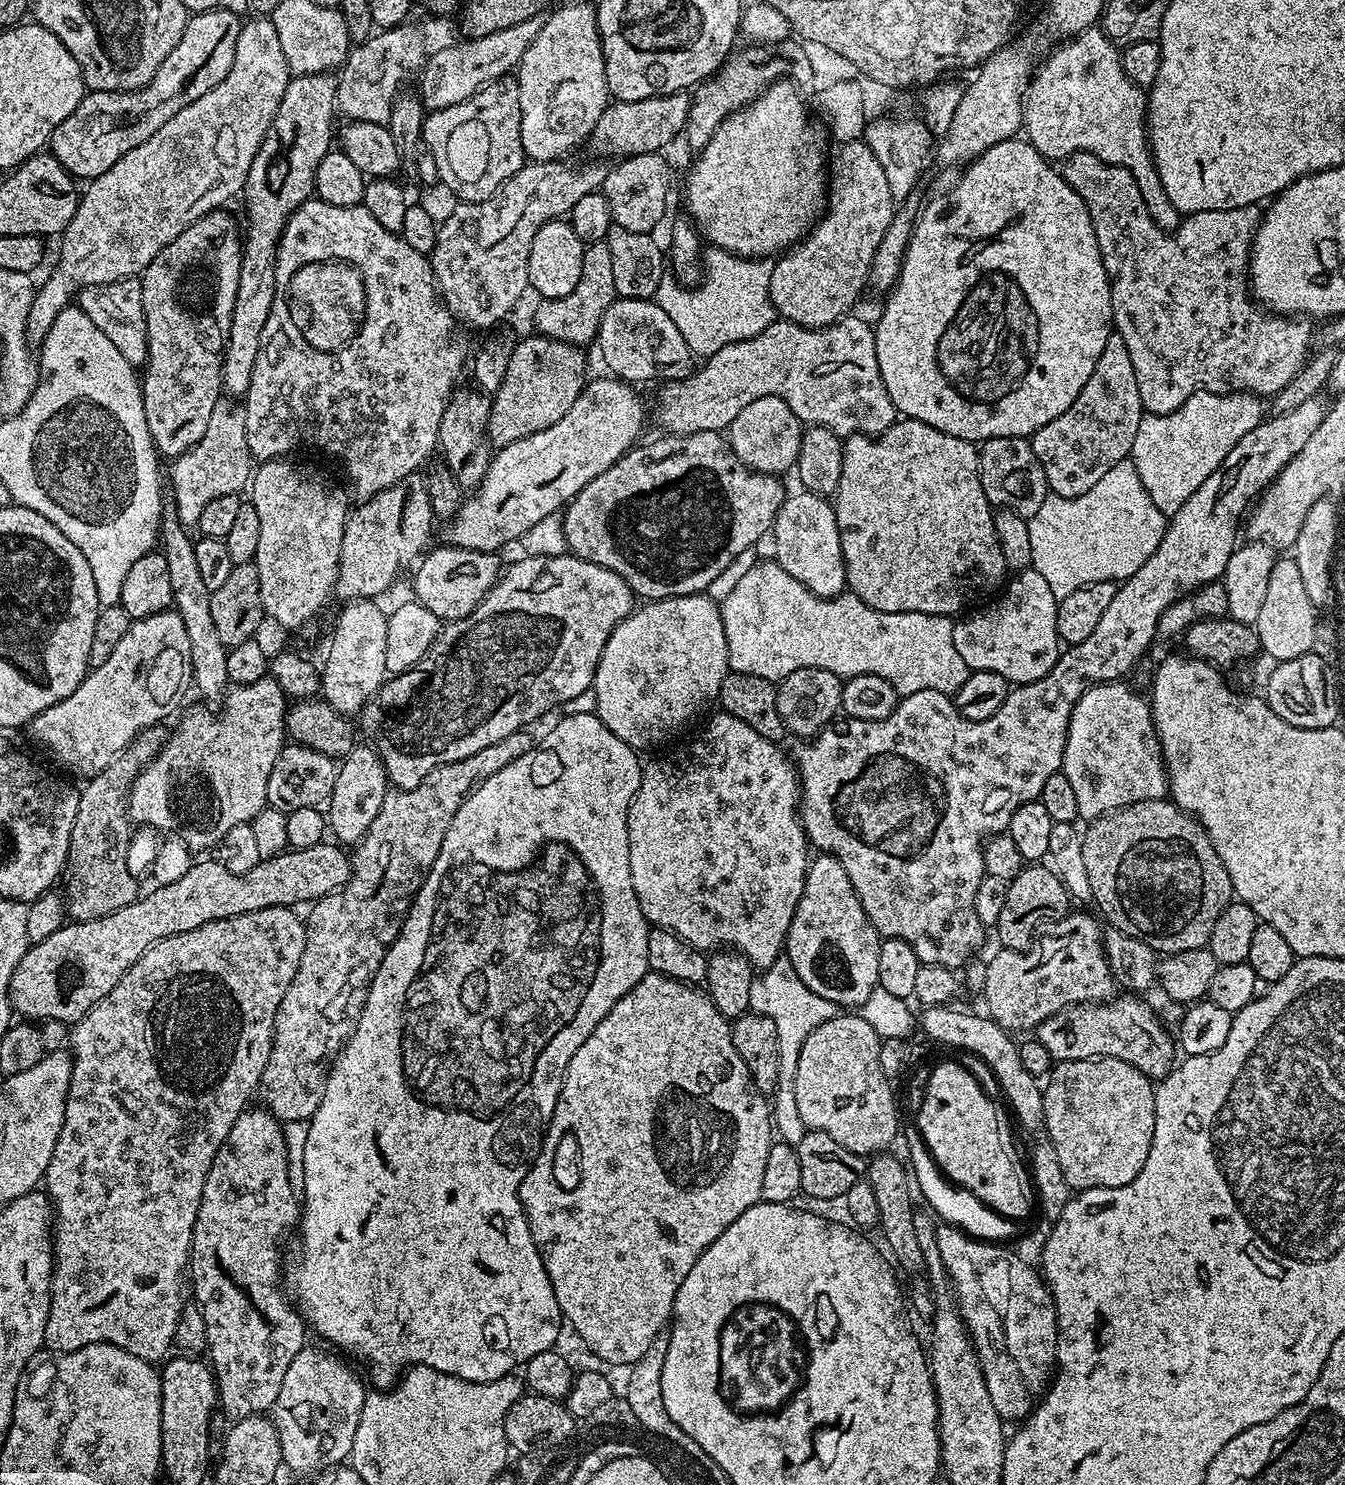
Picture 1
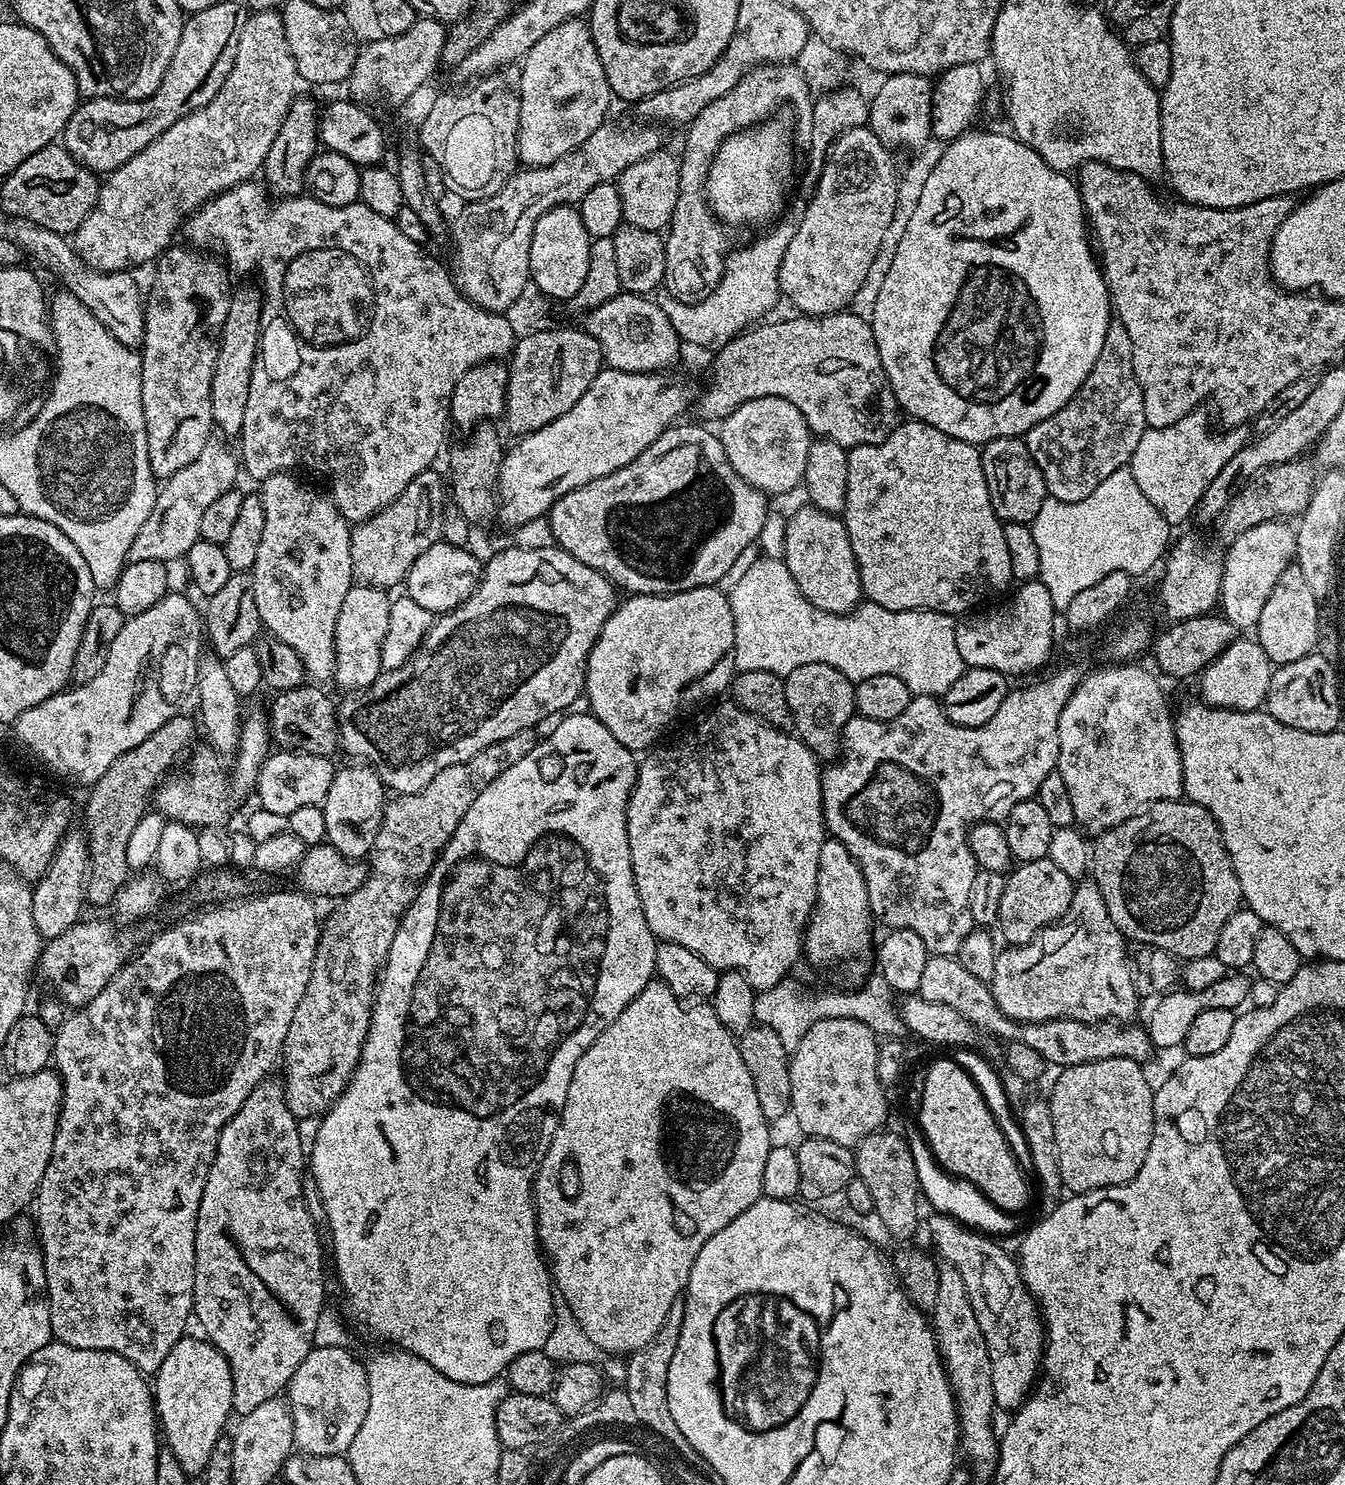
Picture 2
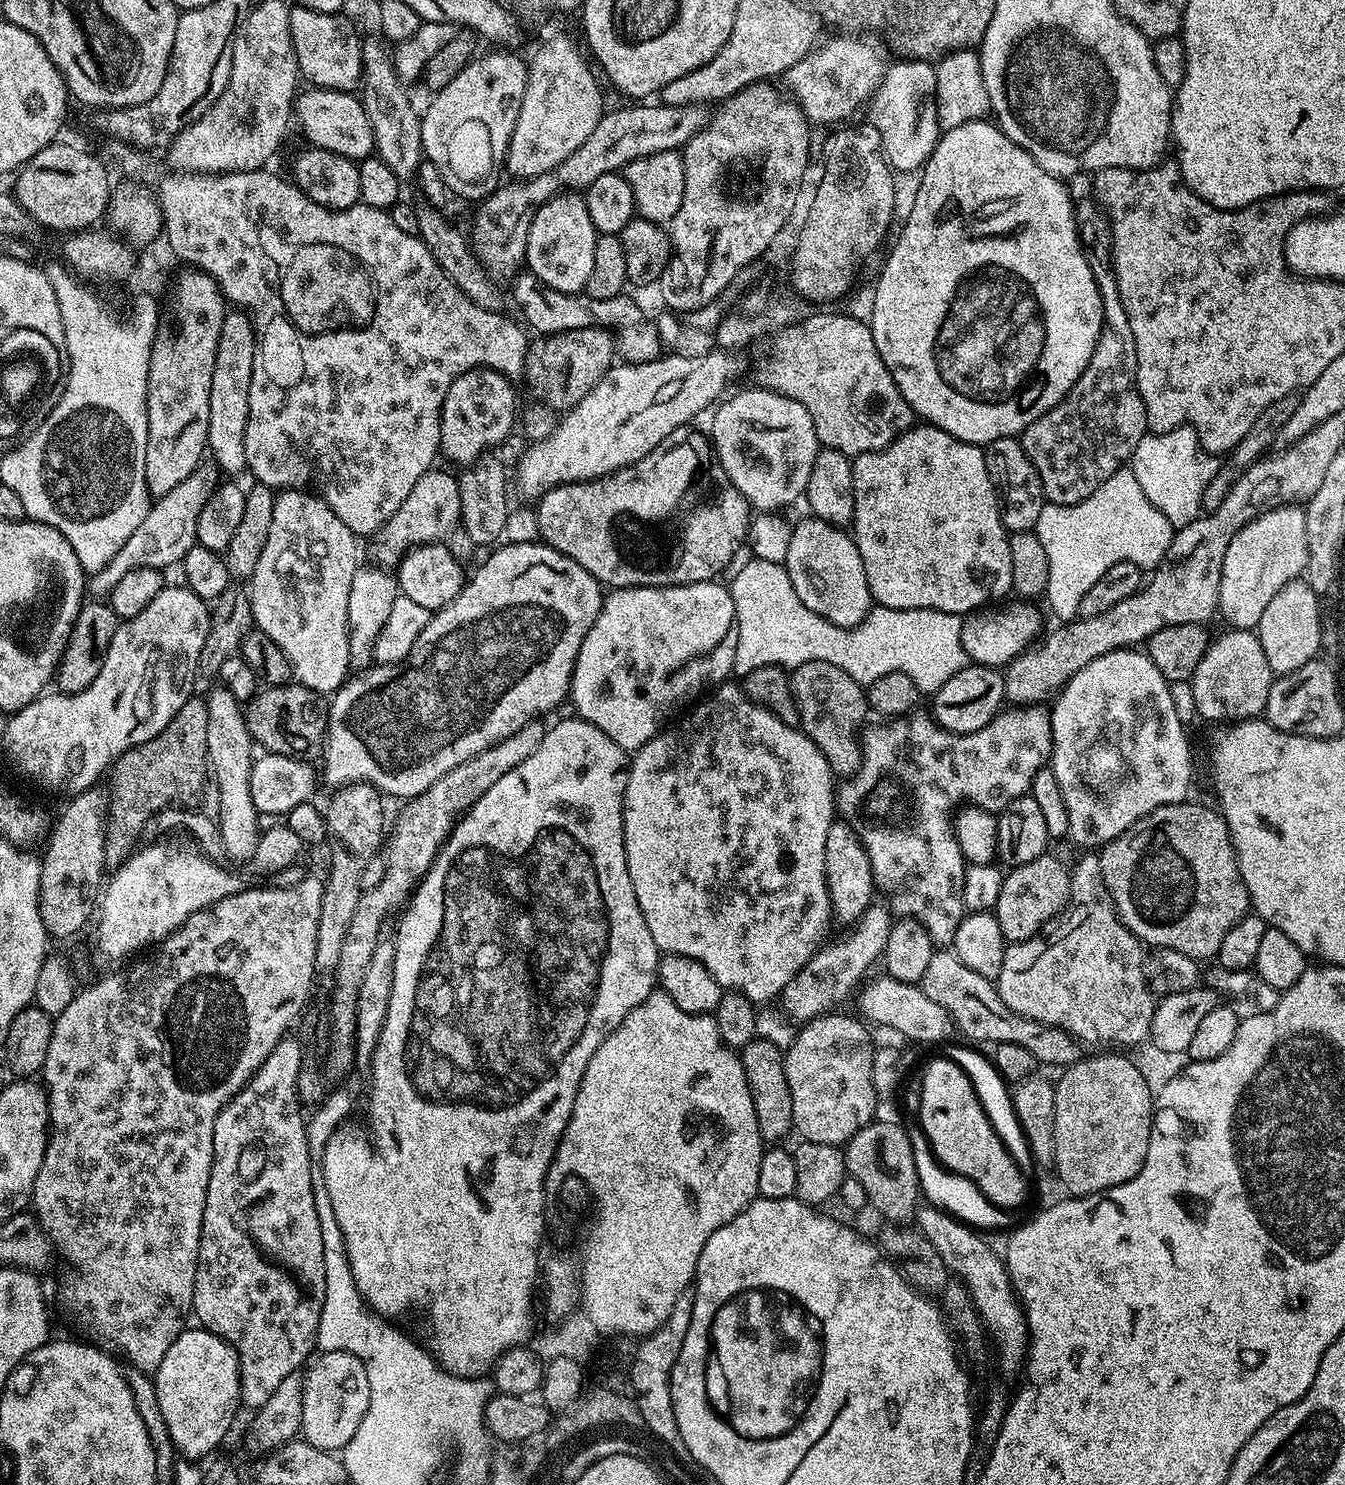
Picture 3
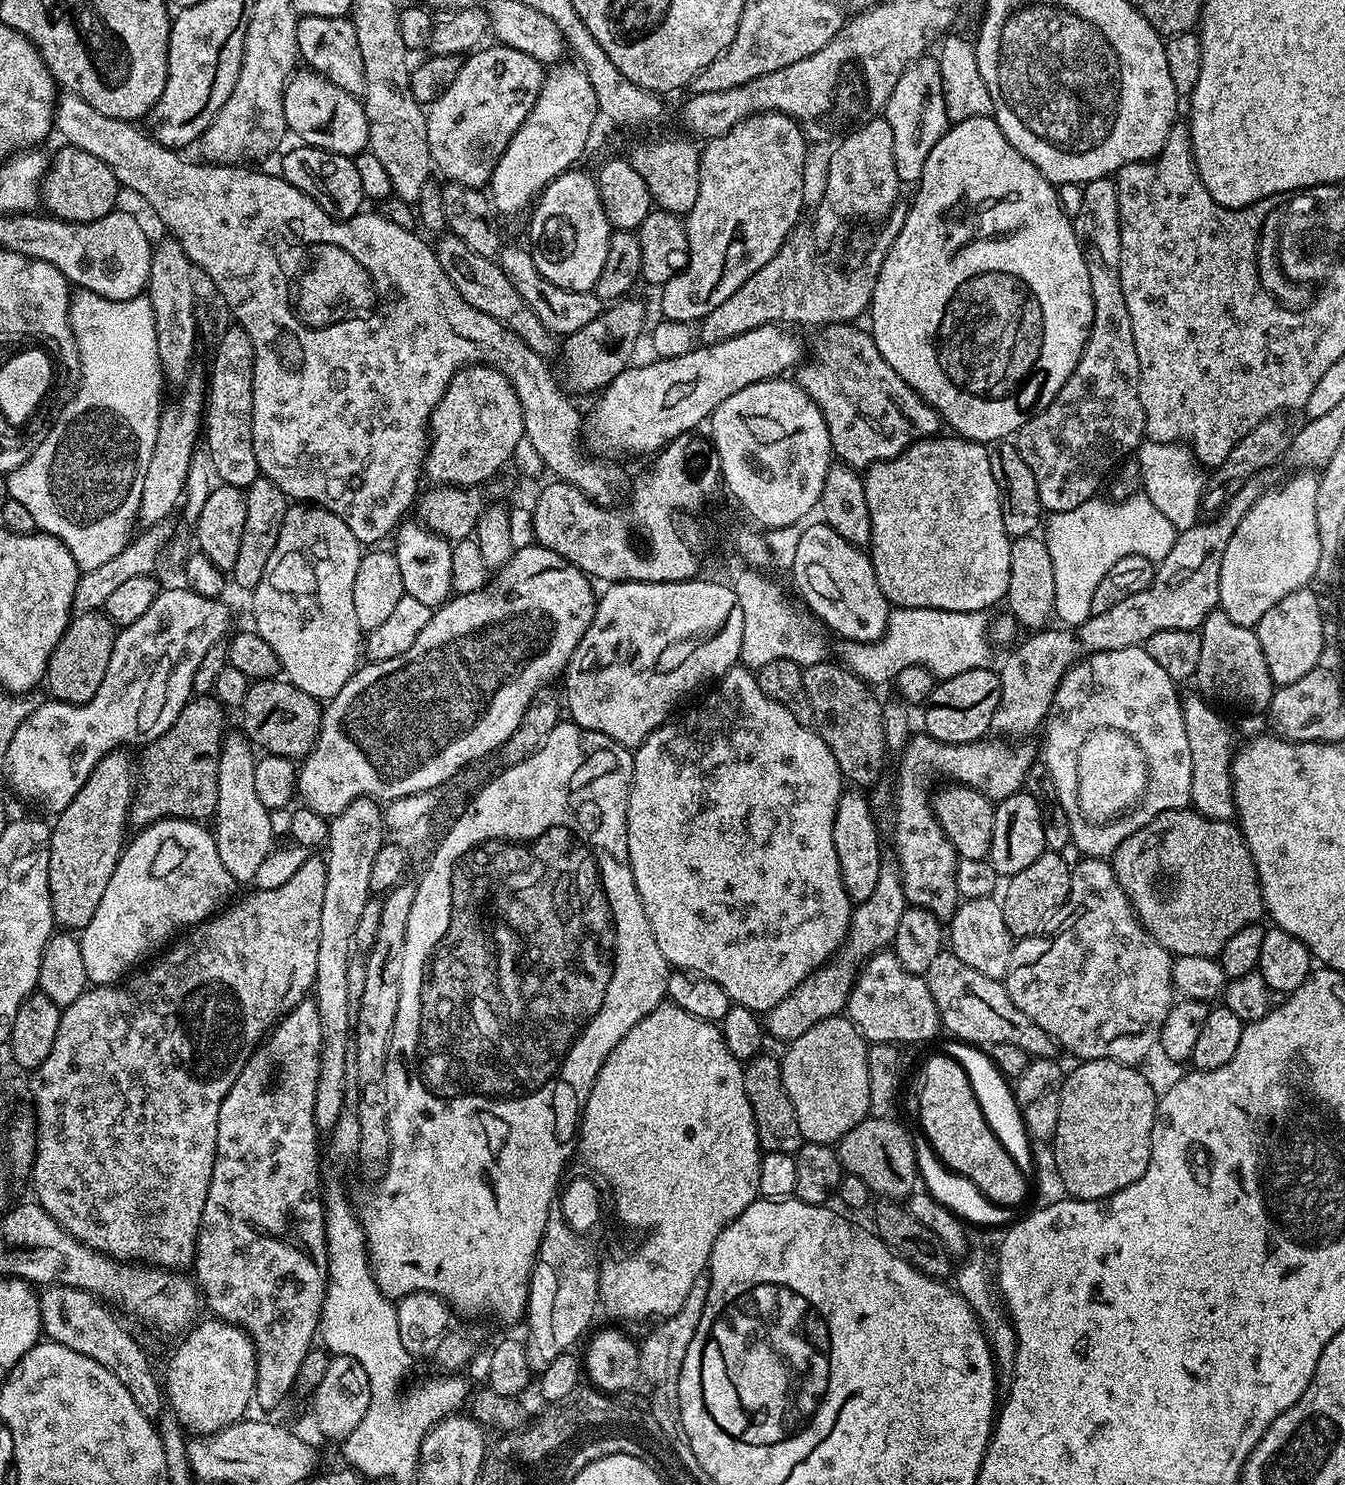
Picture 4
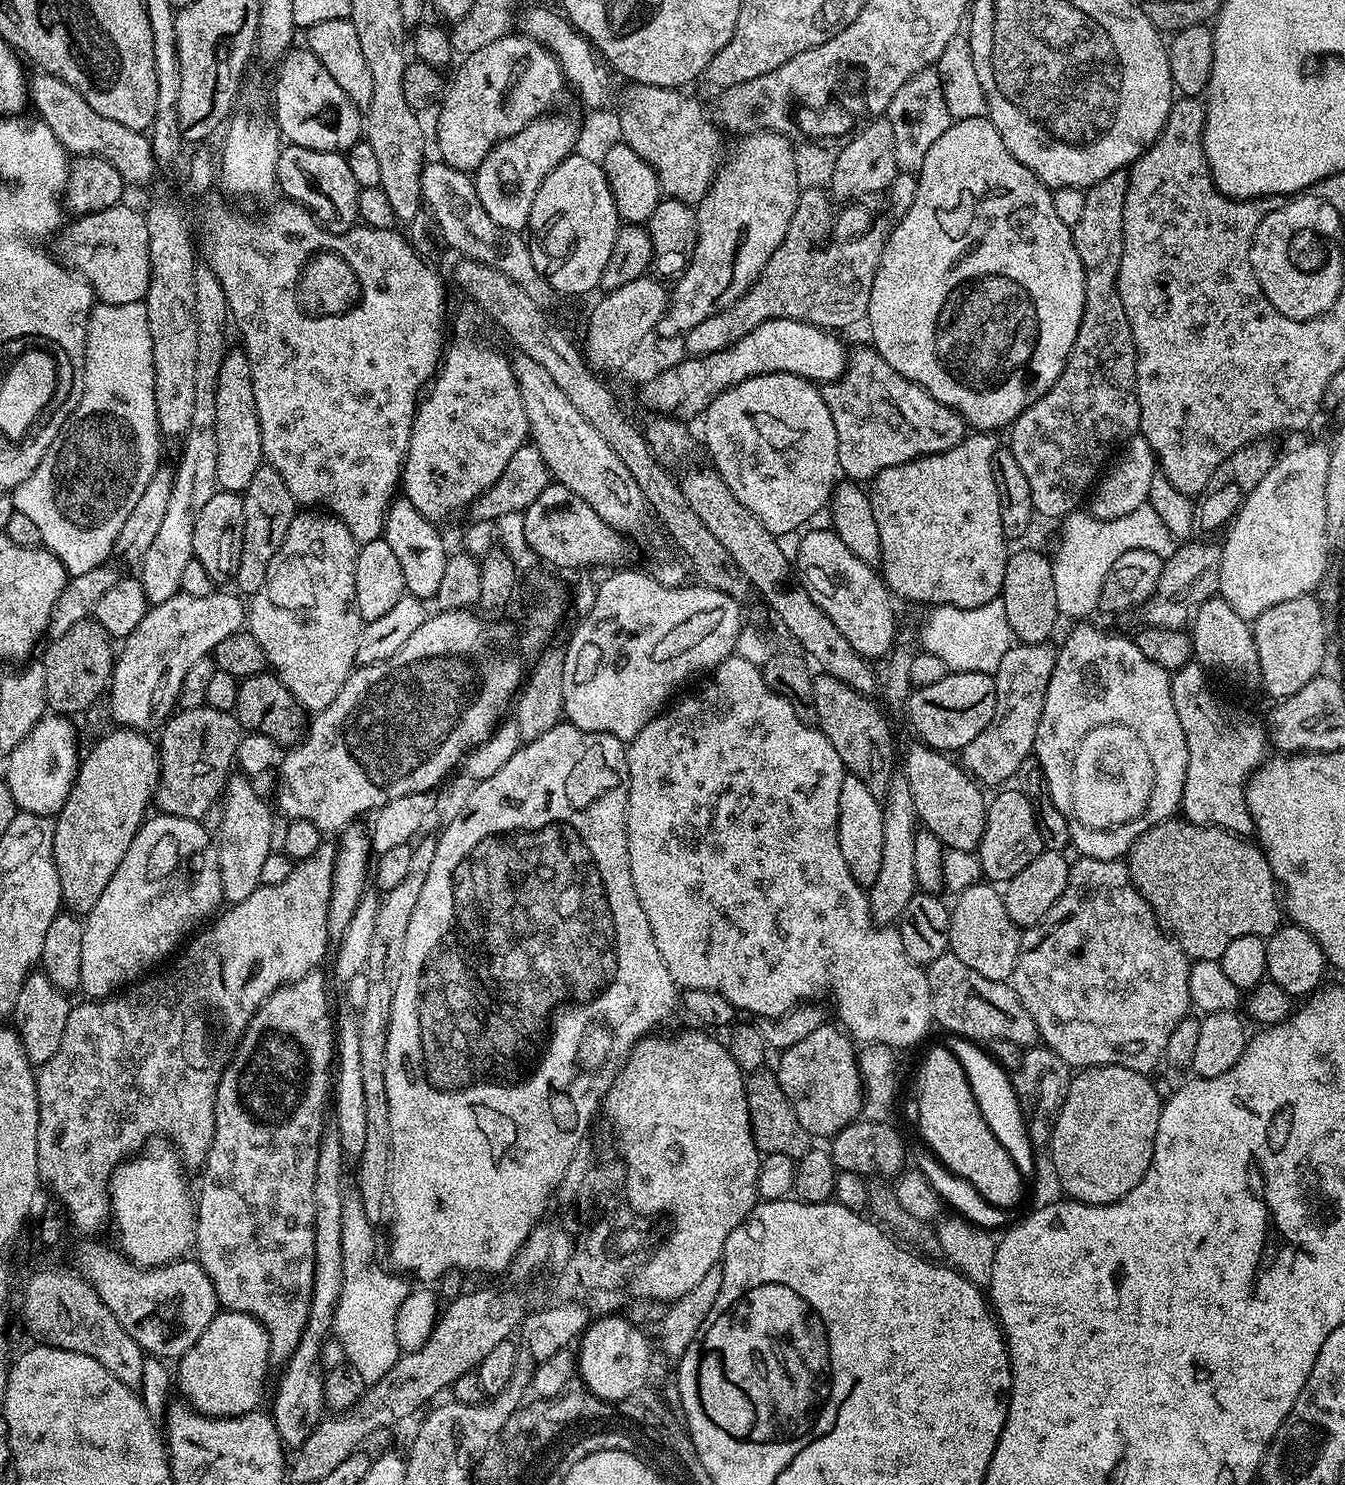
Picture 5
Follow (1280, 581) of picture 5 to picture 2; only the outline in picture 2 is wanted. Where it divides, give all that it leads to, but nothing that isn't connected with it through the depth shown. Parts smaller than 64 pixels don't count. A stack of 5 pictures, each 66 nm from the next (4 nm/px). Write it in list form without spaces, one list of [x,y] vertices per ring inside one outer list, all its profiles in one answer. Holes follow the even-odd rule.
[[[1280,520],[1262,522],[1262,526],[1246,530],[1227,545],[1218,608],[1237,630],[1255,629],[1258,618],[1262,618],[1262,606],[1266,606],[1266,598],[1274,590],[1274,582],[1294,562],[1296,533],[1284,524],[1287,523]]]

